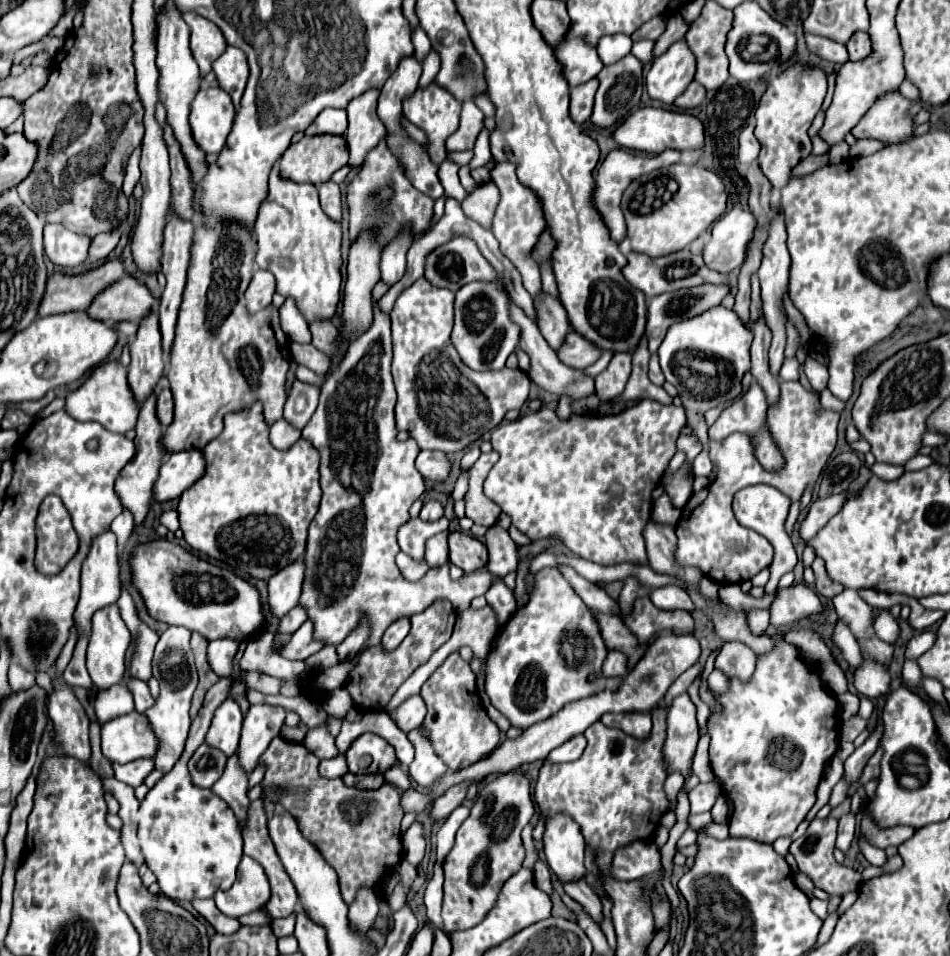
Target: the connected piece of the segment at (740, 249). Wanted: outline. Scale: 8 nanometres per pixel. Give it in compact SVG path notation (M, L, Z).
M750 210L726 212L714 222L710 242L702 250L706 266L720 274L730 274L734 268L740 268L754 230L756 218Z

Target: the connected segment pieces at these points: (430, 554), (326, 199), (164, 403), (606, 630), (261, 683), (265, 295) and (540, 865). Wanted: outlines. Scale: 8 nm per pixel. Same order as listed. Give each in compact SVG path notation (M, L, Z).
M448 532L436 534L428 540L426 544L426 562L434 568L434 566L442 566L448 558L448 544L446 544Z
M328 180L328 182L324 182L324 184L318 186L318 192L320 192L322 210L332 220L340 220L342 214L344 214L344 206L342 206L342 194L340 194L338 184L334 184L332 180Z
M164 386L160 392L158 392L158 406L156 406L156 414L158 414L158 420L162 422L162 426L170 426L172 420L174 420L174 402L172 402L172 392L168 386Z
M594 612L594 616L600 624L602 638L608 644L608 650L616 648L616 650L625 653L628 657L628 670L631 671L638 662L638 658L644 656L644 648L638 644L634 634L630 634L630 630L620 620L620 616L600 614L600 612Z
M245 671L245 684L248 689L254 689L264 694L278 695L280 693L281 680L265 674Z
M256 270L254 278L246 290L246 302L250 312L258 312L272 304L272 296L276 290L274 276L268 270Z
M538 859L534 867L534 881L537 887L548 895L551 895L553 890L550 878L549 867L541 859Z

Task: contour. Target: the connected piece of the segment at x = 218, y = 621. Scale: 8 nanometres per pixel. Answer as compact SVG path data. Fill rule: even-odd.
M170 540L138 544L130 554L132 584L140 592L148 614L168 626L182 626L202 634L206 640L232 638L246 640L264 626L260 594L254 586L224 570L208 564L196 554Z

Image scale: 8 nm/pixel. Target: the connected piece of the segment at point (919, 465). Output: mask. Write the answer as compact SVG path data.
M917 454L906 463L904 468L906 471L917 471L930 466L932 463L934 460L931 456Z

